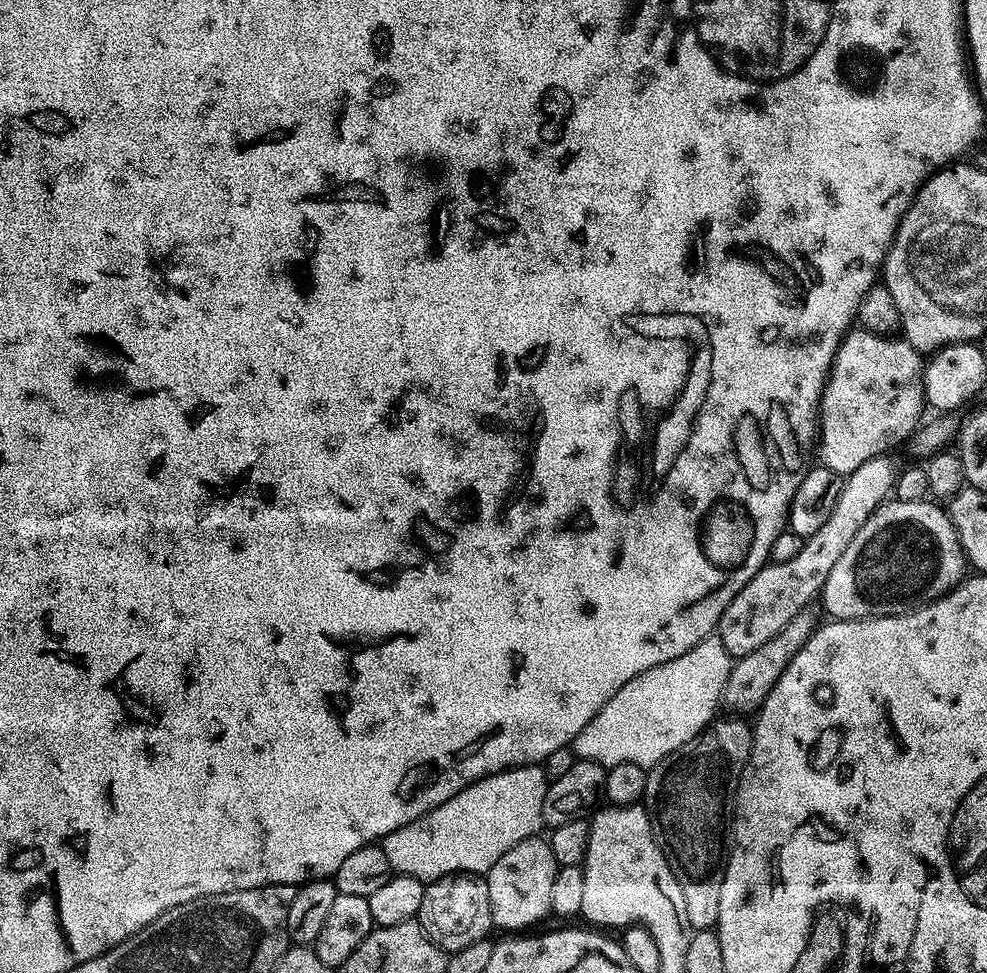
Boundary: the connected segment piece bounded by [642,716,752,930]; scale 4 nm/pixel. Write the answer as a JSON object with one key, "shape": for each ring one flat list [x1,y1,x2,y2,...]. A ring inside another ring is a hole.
{"shape":[[728,716,725,720,713,719,693,740,686,742,674,754,662,758,653,768,647,769,648,781,642,801,648,809,652,833,668,859,678,886,682,886,682,898,686,902,686,918,694,930,715,929,718,922,718,905,722,903,722,878,726,874,730,851,730,829,734,824,734,797,736,787,744,774,744,765,752,753,752,728,744,720]]}

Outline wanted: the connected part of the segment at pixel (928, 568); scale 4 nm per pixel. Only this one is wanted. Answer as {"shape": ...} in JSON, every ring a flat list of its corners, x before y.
{"shape":[[889,498,870,514,866,526,854,534,850,546,830,570,822,601,833,620,896,616,946,595,965,579,964,568,960,539,952,519,939,503,928,498,918,502]]}

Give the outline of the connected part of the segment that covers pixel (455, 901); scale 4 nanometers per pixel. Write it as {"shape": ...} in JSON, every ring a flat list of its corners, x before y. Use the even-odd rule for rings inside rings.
{"shape":[[457,874,425,883,418,922,424,933,449,954,485,939,494,928,487,879,476,874]]}

